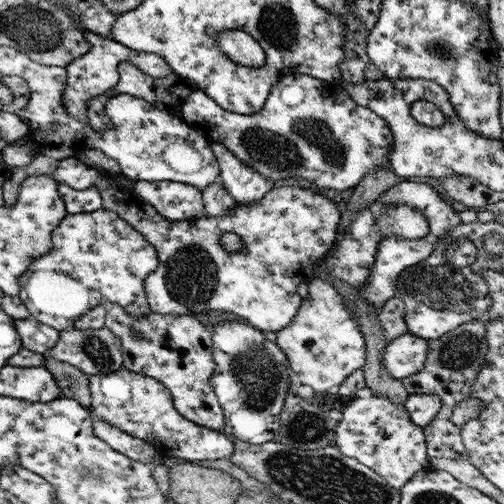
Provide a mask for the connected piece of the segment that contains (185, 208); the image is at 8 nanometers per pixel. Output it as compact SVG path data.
M142 180L135 181L132 190L171 222L196 220L206 212L202 190L191 184Z

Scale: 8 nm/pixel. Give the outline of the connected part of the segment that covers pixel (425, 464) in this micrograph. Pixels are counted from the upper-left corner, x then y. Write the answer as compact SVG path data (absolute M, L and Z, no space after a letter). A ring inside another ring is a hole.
M386 396L353 397L346 401L342 421L335 430L335 446L344 456L356 458L383 476L390 486L401 489L414 474L430 468L424 429L414 424L404 403L392 403Z

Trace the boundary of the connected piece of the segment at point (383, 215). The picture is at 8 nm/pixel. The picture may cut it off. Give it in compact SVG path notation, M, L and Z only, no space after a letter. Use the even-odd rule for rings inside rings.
M397 205L392 209L375 211L376 225L381 237L386 235L400 235L404 239L418 239L426 236L429 222L414 208Z

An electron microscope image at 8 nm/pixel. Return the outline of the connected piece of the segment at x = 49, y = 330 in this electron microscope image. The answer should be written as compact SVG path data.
M32 318L15 320L24 349L46 354L58 342L59 331Z

